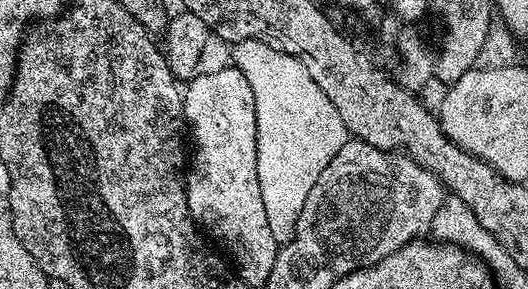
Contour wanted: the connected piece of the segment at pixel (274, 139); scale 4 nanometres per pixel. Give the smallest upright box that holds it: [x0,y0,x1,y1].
[231,40,350,245]

